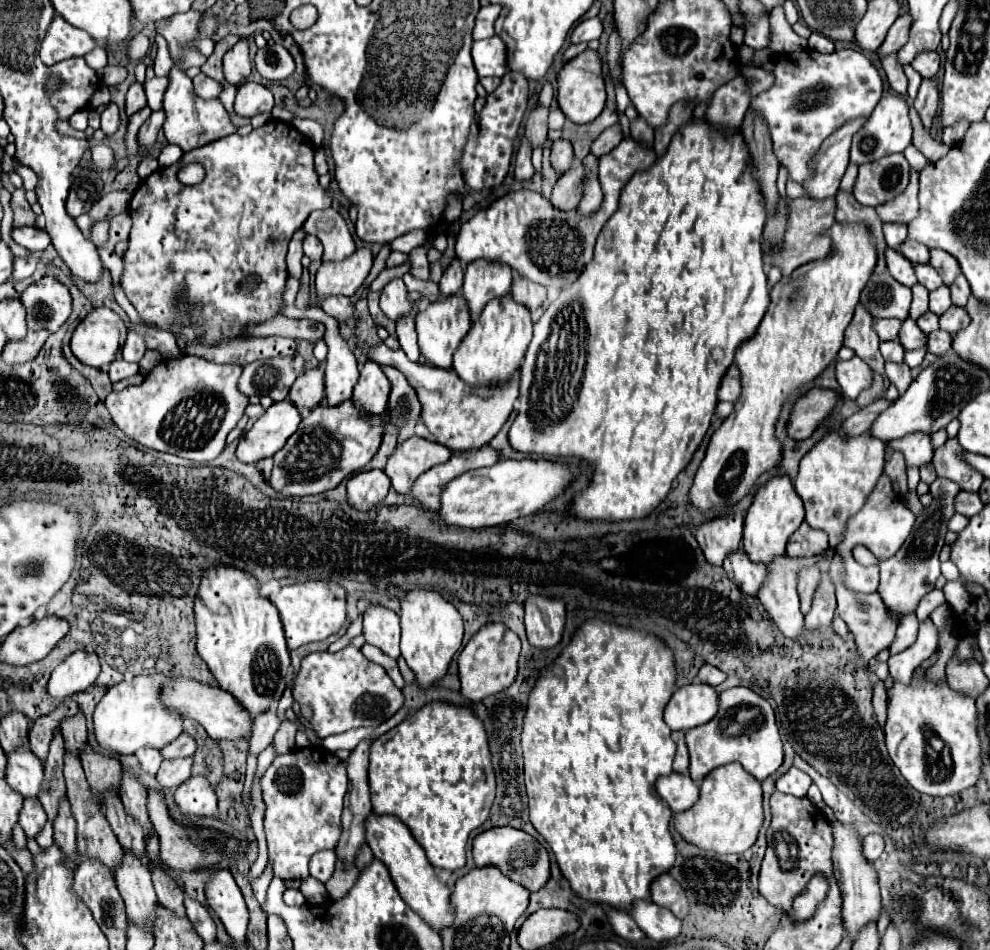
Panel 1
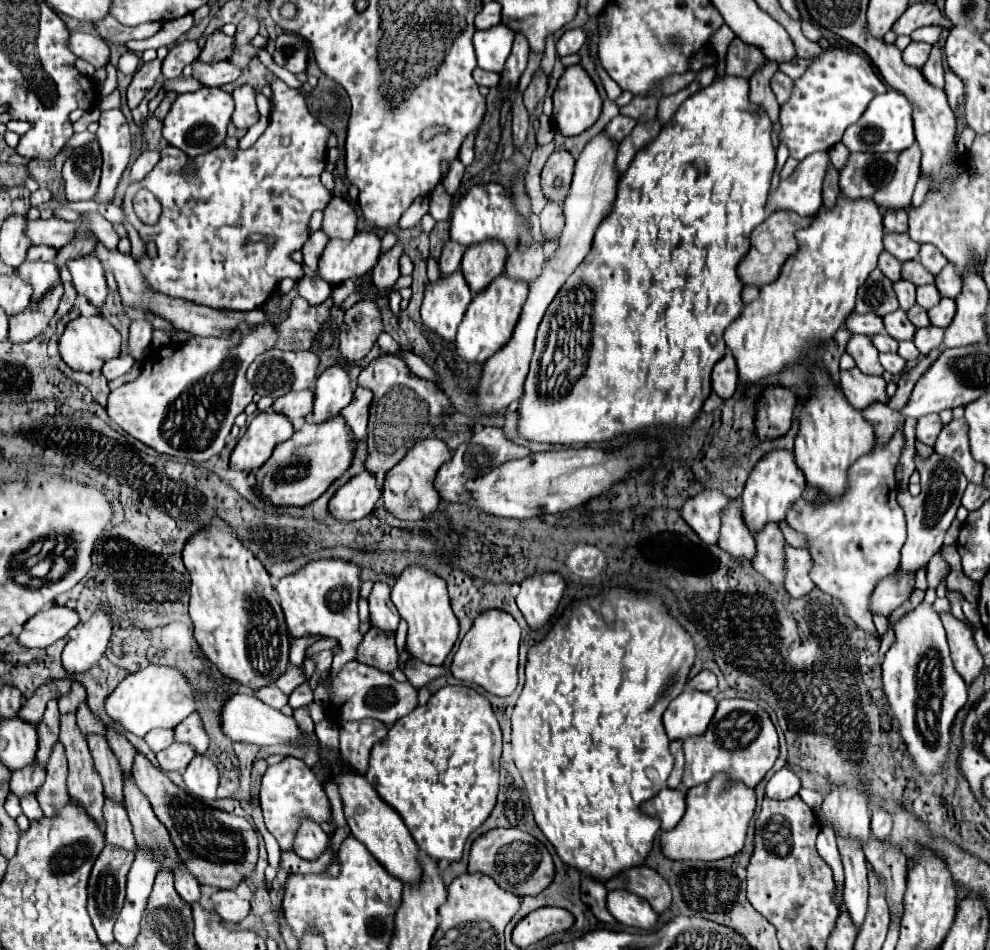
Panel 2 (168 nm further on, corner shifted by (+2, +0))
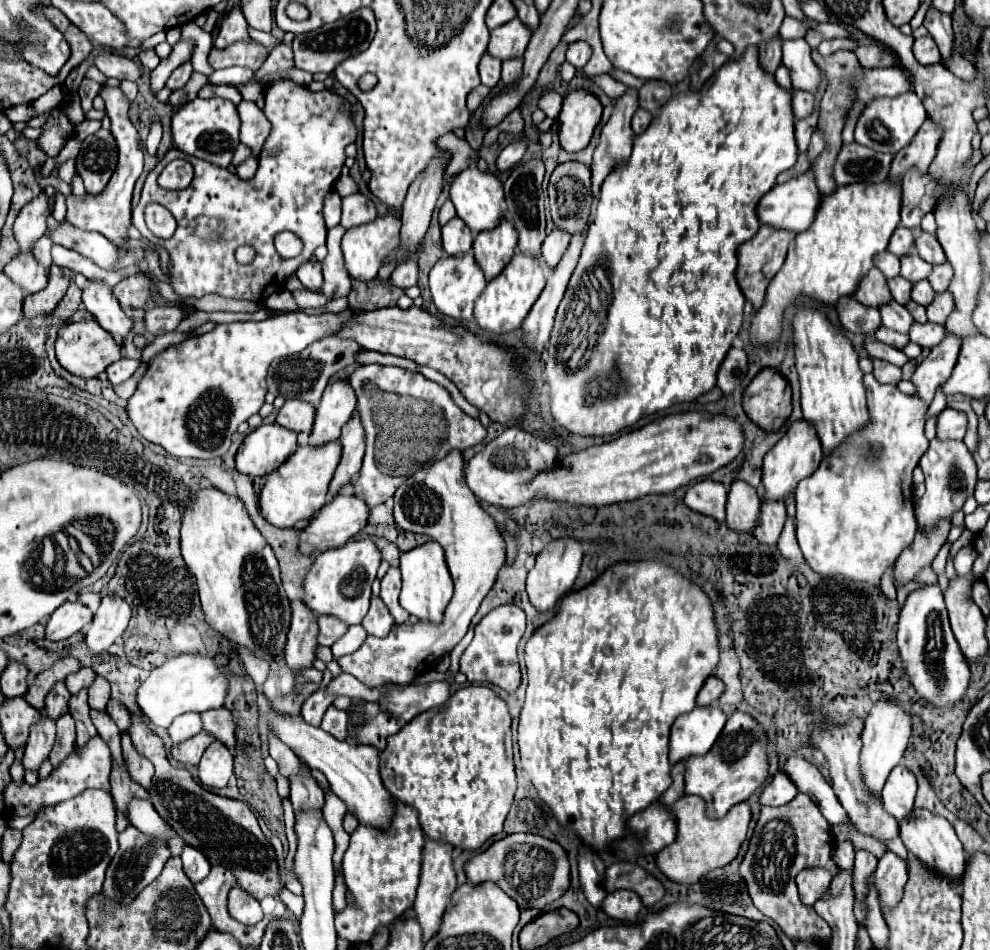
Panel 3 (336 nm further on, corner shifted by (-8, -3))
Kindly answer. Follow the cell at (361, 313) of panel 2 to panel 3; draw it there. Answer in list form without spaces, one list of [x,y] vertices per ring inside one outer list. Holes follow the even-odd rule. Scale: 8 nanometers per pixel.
[[[327,336],[323,340],[317,340],[299,354],[275,360],[267,372],[267,390],[275,396],[283,396],[285,400],[299,398],[299,400],[305,400],[305,402],[311,402],[317,406],[321,400],[321,394],[325,390],[325,382],[329,382],[329,378],[335,372],[343,370],[349,364],[355,364],[357,354],[361,350],[365,350],[365,348],[359,346],[355,340],[343,340],[337,336]]]

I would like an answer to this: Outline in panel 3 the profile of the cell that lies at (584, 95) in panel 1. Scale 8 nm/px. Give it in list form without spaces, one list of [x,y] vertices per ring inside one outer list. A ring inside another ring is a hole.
[[[583,88],[567,92],[559,114],[561,146],[567,152],[583,150],[589,144],[593,130],[601,120],[601,112],[603,112],[603,106],[593,92]]]

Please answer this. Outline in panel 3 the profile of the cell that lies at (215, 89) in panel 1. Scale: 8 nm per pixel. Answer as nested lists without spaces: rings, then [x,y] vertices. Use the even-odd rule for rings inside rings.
[[[235,42],[227,50],[211,50],[209,64],[213,70],[229,68],[229,66],[243,66],[249,70],[259,70],[261,64],[267,60],[267,50],[259,42]]]

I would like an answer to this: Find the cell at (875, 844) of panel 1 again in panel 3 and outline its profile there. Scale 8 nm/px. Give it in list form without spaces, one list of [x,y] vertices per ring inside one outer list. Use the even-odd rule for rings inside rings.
[[[895,766],[883,788],[883,810],[895,820],[903,820],[913,810],[913,798],[917,792],[917,782],[913,772],[903,766]]]

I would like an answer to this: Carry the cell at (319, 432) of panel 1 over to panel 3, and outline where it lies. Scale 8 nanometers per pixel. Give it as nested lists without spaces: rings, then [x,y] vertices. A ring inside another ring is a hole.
[[[339,440],[321,446],[311,446],[311,444],[299,446],[277,470],[273,470],[267,476],[265,486],[261,488],[259,494],[261,516],[277,528],[289,528],[289,526],[301,528],[299,524],[311,520],[311,516],[315,516],[323,508],[341,454],[343,454],[343,446]]]

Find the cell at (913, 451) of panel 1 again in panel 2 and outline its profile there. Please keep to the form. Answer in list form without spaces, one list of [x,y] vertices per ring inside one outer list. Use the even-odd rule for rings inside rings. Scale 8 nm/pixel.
[[[925,415],[917,423],[917,439],[923,441],[925,445],[933,447],[941,429],[943,429],[943,423],[941,423],[939,415]]]

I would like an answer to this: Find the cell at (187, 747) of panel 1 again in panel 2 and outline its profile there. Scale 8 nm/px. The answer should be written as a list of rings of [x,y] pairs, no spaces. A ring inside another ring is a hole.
[[[191,713],[175,727],[175,741],[189,743],[195,747],[197,753],[205,753],[209,747],[209,737],[205,733],[205,727],[201,723],[201,717],[197,713]]]

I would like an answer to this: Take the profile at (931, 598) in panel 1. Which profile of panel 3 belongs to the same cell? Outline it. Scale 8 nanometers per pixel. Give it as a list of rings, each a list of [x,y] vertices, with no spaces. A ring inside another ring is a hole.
[[[967,528],[963,530],[963,534],[953,542],[953,546],[951,546],[951,550],[949,550],[949,558],[955,558],[955,554],[963,548],[963,546],[969,546],[973,542],[973,532],[969,532]]]

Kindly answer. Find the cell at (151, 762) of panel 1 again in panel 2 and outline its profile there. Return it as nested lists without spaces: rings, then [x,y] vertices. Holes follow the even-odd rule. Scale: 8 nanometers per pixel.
[[[153,729],[145,735],[145,741],[155,753],[159,753],[173,743],[173,729]]]

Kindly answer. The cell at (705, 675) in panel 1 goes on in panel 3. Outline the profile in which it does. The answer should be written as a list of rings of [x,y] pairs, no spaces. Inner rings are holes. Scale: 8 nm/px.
[[[709,676],[703,684],[703,688],[699,690],[699,696],[697,696],[697,704],[699,706],[707,706],[707,704],[713,704],[717,702],[717,698],[723,694],[725,690],[725,684],[723,680],[715,678],[715,676]]]

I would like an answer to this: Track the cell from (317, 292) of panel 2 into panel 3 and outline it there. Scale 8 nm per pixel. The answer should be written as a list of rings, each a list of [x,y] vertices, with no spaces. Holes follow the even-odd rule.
[[[311,260],[311,262],[305,262],[303,266],[299,266],[297,270],[297,278],[301,280],[301,284],[307,288],[307,290],[321,290],[323,286],[323,276],[321,276],[321,264],[317,260]]]

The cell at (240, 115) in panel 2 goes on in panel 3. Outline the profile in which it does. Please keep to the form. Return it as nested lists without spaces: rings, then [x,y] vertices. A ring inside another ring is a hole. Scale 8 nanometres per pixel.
[[[243,100],[239,106],[239,116],[241,116],[241,142],[253,150],[255,156],[259,156],[263,142],[269,136],[271,122],[265,118],[263,110],[257,108],[255,102]]]

